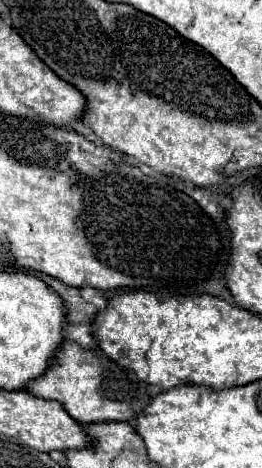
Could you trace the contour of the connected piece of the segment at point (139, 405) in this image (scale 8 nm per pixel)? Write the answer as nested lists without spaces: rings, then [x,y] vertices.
[[[65,341],[47,371],[35,381],[29,381],[25,391],[41,399],[59,401],[63,409],[81,425],[99,421],[133,421],[151,399],[139,383],[129,379],[123,367],[107,359],[107,355],[81,347],[75,341]]]

